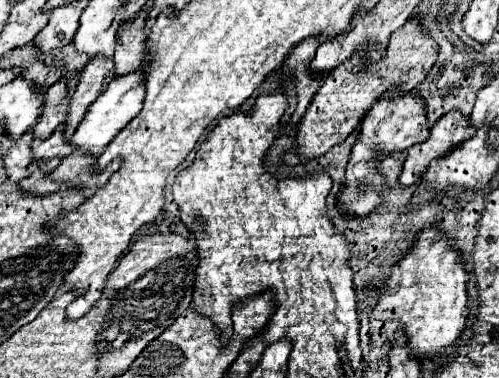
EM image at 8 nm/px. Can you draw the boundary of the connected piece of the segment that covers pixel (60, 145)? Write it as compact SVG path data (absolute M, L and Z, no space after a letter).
M63 124L53 132L51 138L47 138L47 140L35 138L33 140L31 152L33 152L35 162L39 162L39 164L55 164L57 160L61 160L63 156L67 156L71 152L69 142L63 142L61 130L63 130Z

